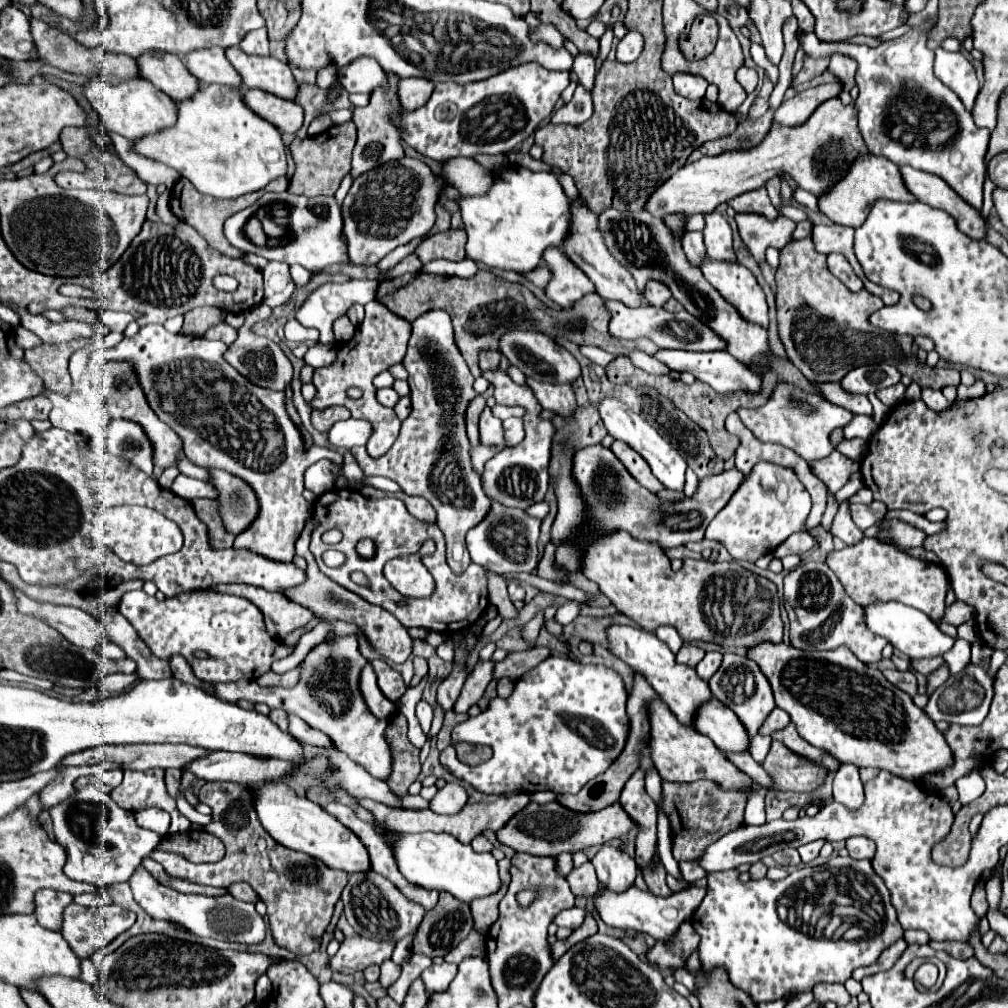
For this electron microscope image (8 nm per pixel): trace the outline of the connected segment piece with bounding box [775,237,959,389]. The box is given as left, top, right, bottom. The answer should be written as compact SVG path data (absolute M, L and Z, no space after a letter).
M801 239L791 241L785 249L781 249L781 265L777 269L777 321L779 321L779 337L787 351L787 359L809 379L809 381L841 381L851 369L859 365L873 363L889 363L899 369L901 375L909 375L921 387L943 389L945 385L959 385L959 371L955 367L929 367L927 363L919 363L919 357L913 357L913 337L909 335L893 335L883 329L877 329L869 323L869 315L883 307L883 301L865 289L859 293L851 293L837 277L833 277L825 267L825 257L813 249L813 241Z

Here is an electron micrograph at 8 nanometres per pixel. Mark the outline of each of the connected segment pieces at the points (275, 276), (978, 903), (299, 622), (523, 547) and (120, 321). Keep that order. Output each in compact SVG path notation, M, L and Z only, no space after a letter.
M269 263L263 269L263 277L265 277L265 299L263 299L263 303L269 307L279 307L281 299L275 299L275 291L293 291L289 265Z
M979 881L975 885L975 891L973 891L973 897L971 897L971 907L973 911L979 915L979 917L985 917L987 915L987 899L985 899L985 881Z
M235 583L235 585L215 585L215 587L211 587L211 591L239 595L239 597L251 601L255 607L259 607L259 611L265 617L267 633L271 637L283 639L293 629L307 625L311 621L311 617L313 617L313 613L307 607L291 601L281 591L271 593L271 591L265 591L261 587L239 585L239 583Z
M491 501L491 513L487 513L487 517L467 533L467 549L469 549L471 561L499 575L521 573L521 571L531 573L537 569L539 557L541 557L537 547L539 529L541 529L541 519L529 517L523 509L505 507L497 501Z
M103 309L99 311L99 319L111 329L111 331L123 331L131 321L133 317L125 311L111 311L111 309Z

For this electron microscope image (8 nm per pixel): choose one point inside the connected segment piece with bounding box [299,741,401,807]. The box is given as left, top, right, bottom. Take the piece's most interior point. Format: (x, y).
(354, 778)

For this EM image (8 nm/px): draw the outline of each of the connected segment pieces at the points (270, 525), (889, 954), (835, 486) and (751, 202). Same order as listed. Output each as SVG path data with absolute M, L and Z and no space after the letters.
M145 325L135 337L123 339L117 347L103 353L101 361L131 361L135 365L147 403L183 439L187 457L193 463L225 469L253 485L261 511L257 521L235 537L233 547L259 553L271 561L291 563L295 541L309 517L309 503L303 497L305 467L319 459L343 465L343 455L317 445L305 449L299 429L285 411L285 395L245 381L223 359L225 343L203 341L207 339L173 335L163 325Z
M899 939L895 945L891 945L891 947L887 947L883 953L881 953L881 957L879 957L879 969L881 971L887 971L887 969L891 969L893 965L895 965L895 961L899 959L899 955L903 953L907 949L907 943L903 941L903 939Z
M833 451L825 459L811 461L809 467L811 467L811 473L815 473L815 477L819 477L831 493L839 491L849 481L851 473L859 471L859 463L847 459L839 451Z
M755 189L751 193L741 193L739 197L731 199L729 205L737 211L737 213L763 213L769 219L775 219L779 215L779 211L773 207L767 189Z

